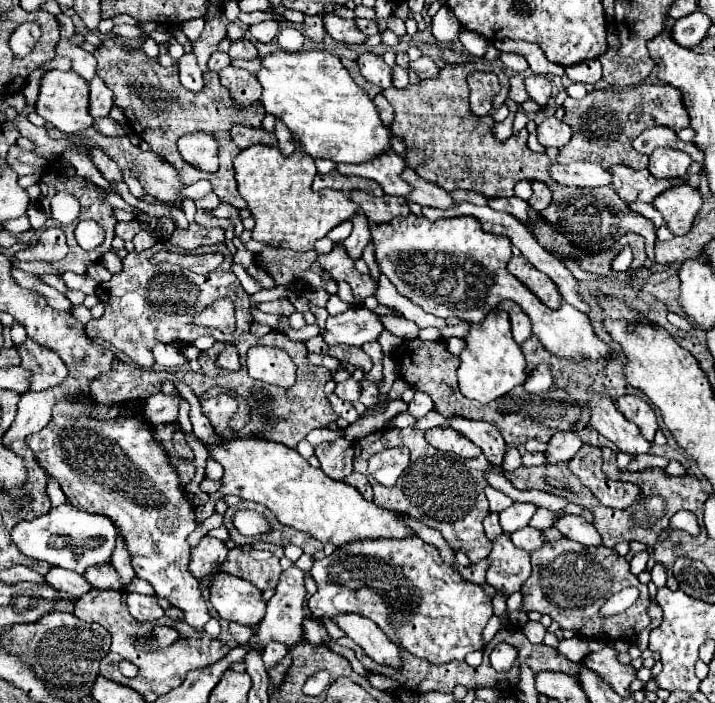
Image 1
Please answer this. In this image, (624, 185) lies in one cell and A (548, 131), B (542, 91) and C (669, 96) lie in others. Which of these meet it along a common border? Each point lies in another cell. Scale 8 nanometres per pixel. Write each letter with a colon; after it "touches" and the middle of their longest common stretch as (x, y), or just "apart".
A: apart
B: apart
C: touches (627, 165)

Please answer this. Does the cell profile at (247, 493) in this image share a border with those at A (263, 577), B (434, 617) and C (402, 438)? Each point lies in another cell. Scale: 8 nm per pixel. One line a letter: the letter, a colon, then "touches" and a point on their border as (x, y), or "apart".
A: apart
B: touches (376, 539)
C: touches (387, 507)

